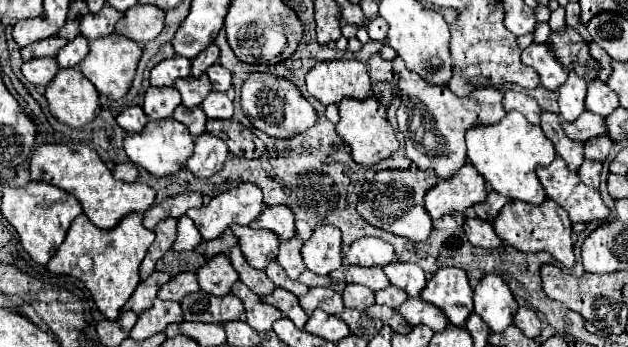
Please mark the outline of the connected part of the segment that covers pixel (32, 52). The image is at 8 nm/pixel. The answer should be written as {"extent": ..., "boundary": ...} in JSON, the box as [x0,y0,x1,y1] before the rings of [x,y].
{"extent":[21,35,67,61],"boundary":[[[55,35],[45,41],[37,41],[37,45],[27,45],[25,49],[21,49],[21,55],[23,55],[23,61],[33,59],[33,57],[47,57],[47,55],[55,57],[63,45],[67,45],[67,41]]]}

